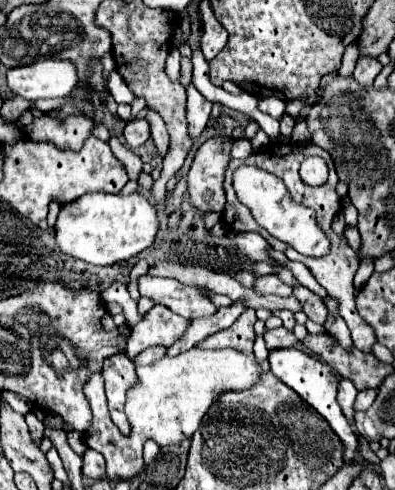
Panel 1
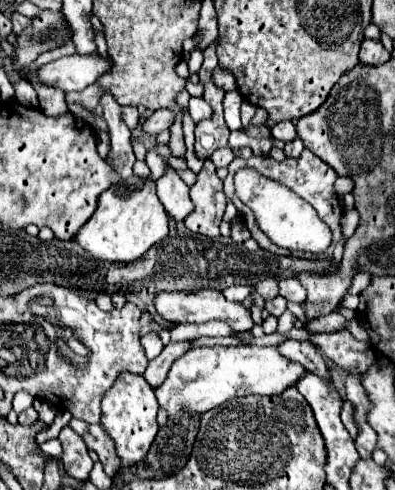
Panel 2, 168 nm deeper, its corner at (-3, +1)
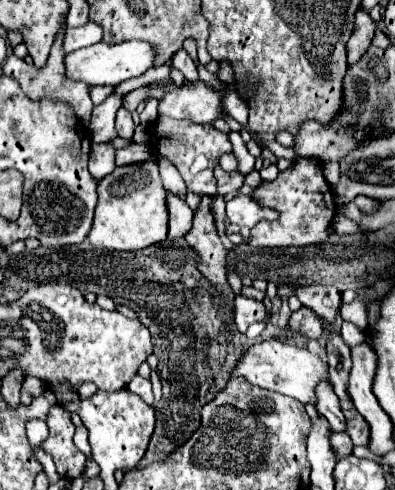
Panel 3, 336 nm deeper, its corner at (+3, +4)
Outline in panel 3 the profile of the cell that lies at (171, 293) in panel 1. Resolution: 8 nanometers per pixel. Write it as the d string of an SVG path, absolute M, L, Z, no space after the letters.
M236 296L234 298L234 324L240 332L246 332L250 324L260 322L268 316L266 308L262 302L244 298L244 296Z

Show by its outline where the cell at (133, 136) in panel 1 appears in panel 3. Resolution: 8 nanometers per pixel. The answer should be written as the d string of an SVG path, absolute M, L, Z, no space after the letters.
M196 82L196 84L190 84L188 88L180 86L178 90L166 94L160 102L158 102L158 112L162 116L168 116L168 118L176 118L176 120L192 120L192 122L198 122L198 124L212 124L216 118L222 118L222 112L226 112L222 108L222 102L220 102L220 94L216 94L208 84L204 82Z

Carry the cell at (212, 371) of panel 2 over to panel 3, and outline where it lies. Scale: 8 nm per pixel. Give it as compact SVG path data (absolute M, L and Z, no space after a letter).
M264 340L248 346L236 360L234 368L228 372L230 378L246 380L252 386L260 386L264 390L272 390L278 394L292 396L300 400L302 404L314 402L314 388L320 380L328 380L326 366L322 360L314 354L310 354L304 348L294 348L288 344L282 344L278 340Z

